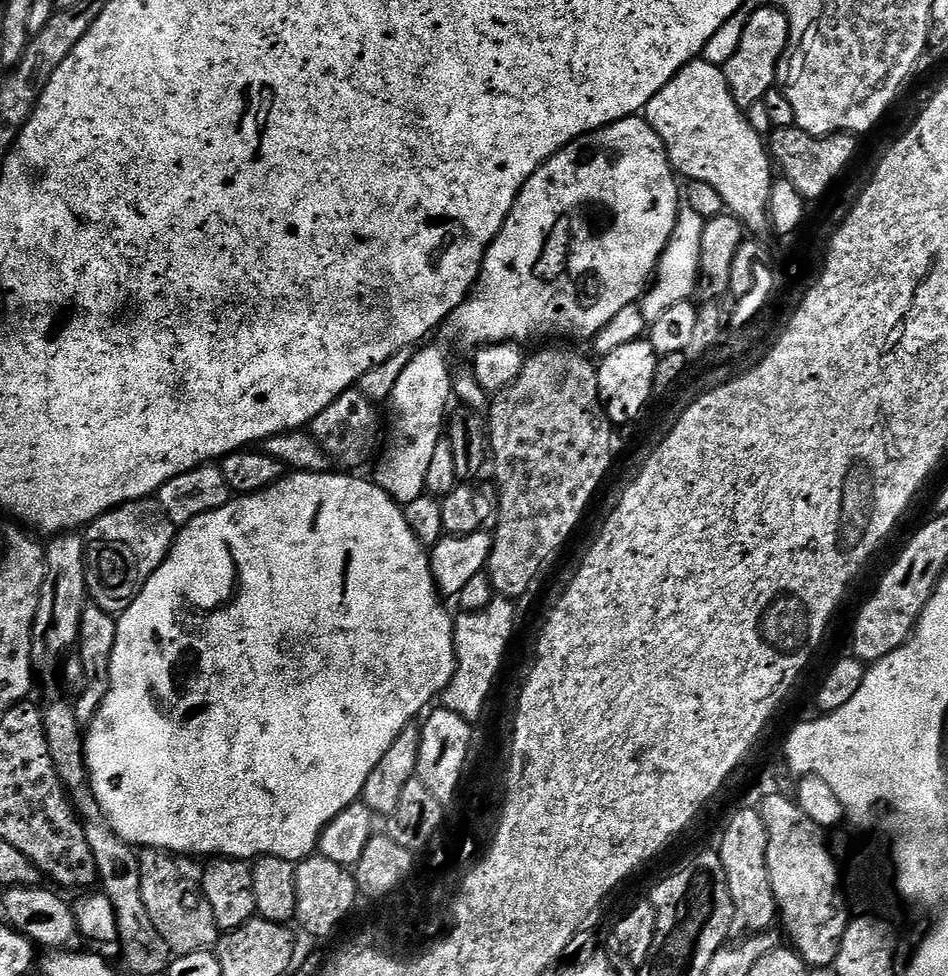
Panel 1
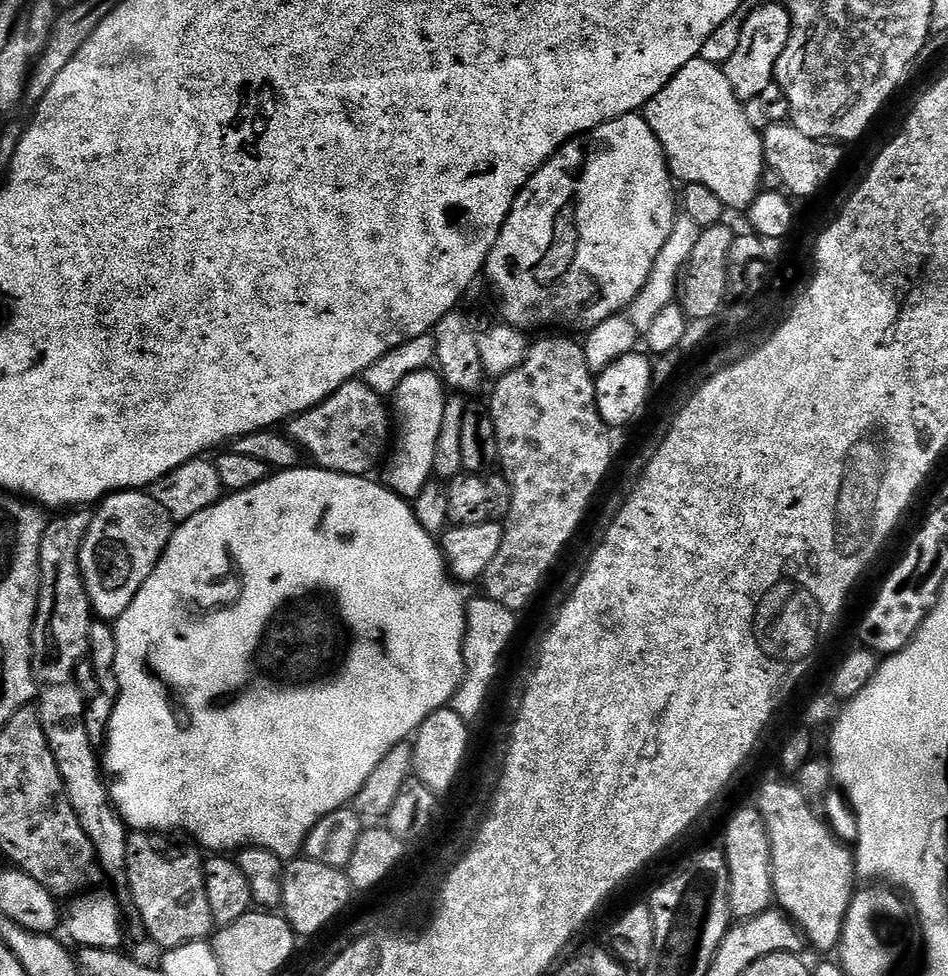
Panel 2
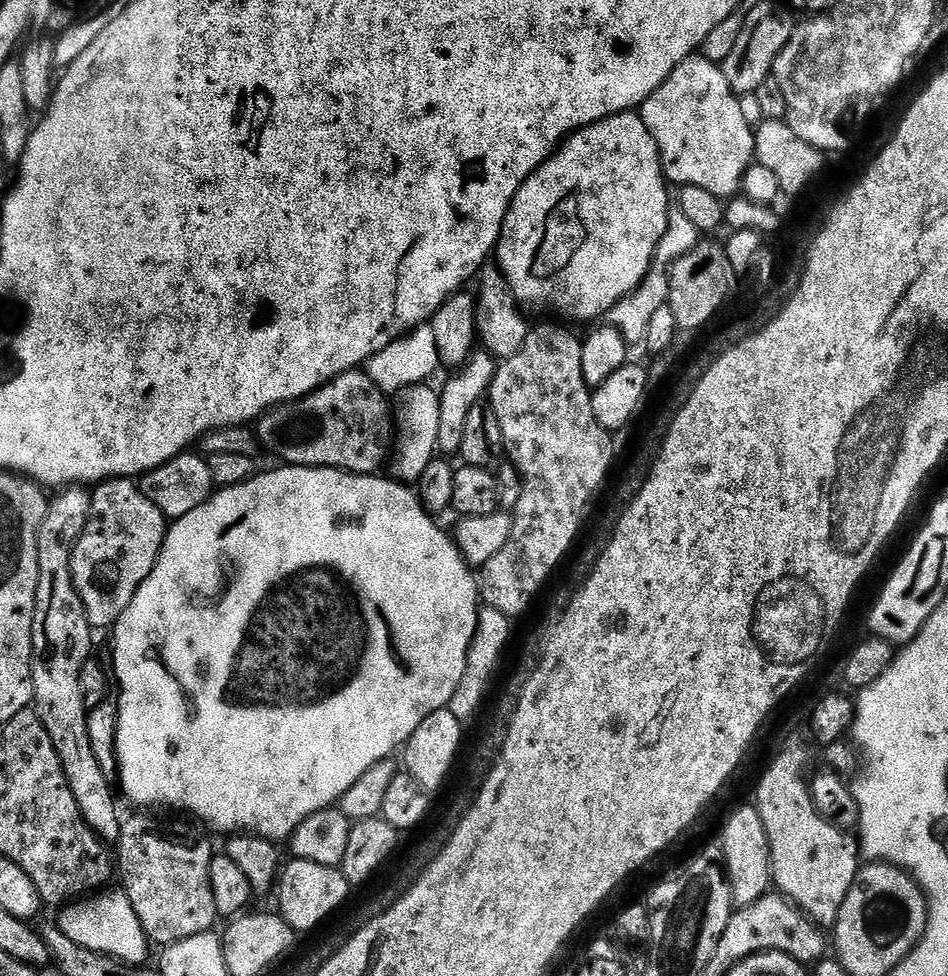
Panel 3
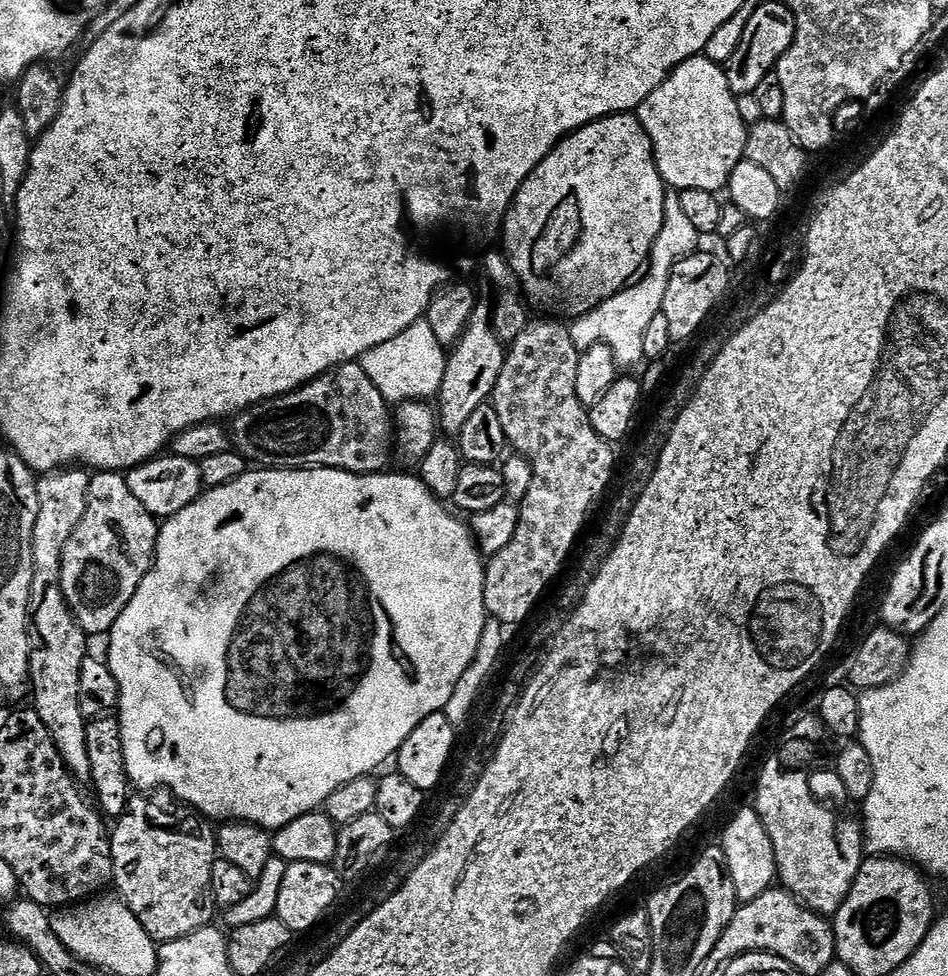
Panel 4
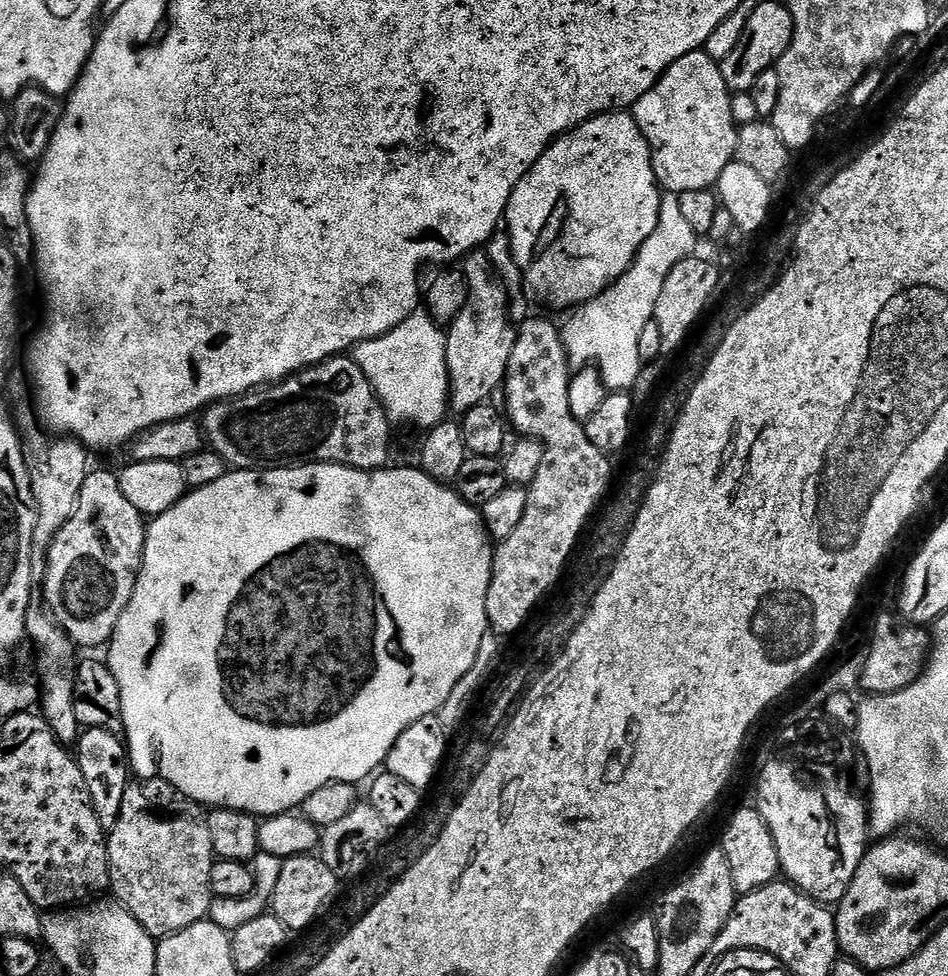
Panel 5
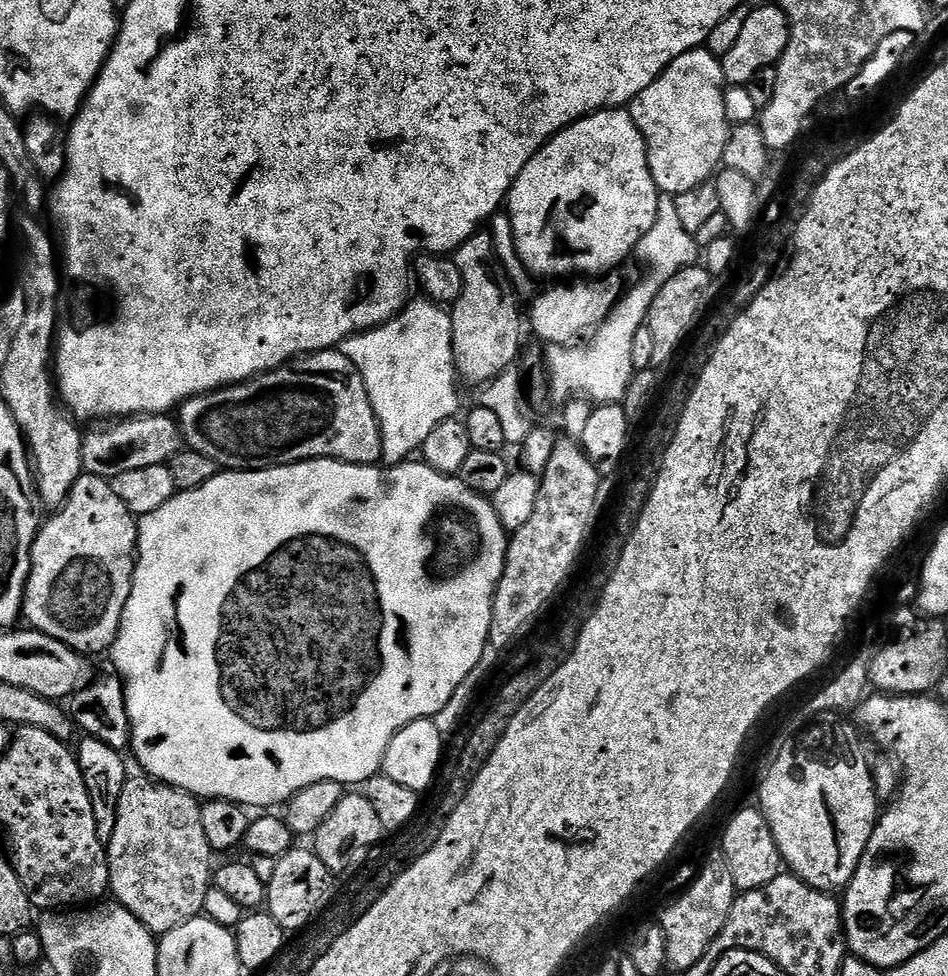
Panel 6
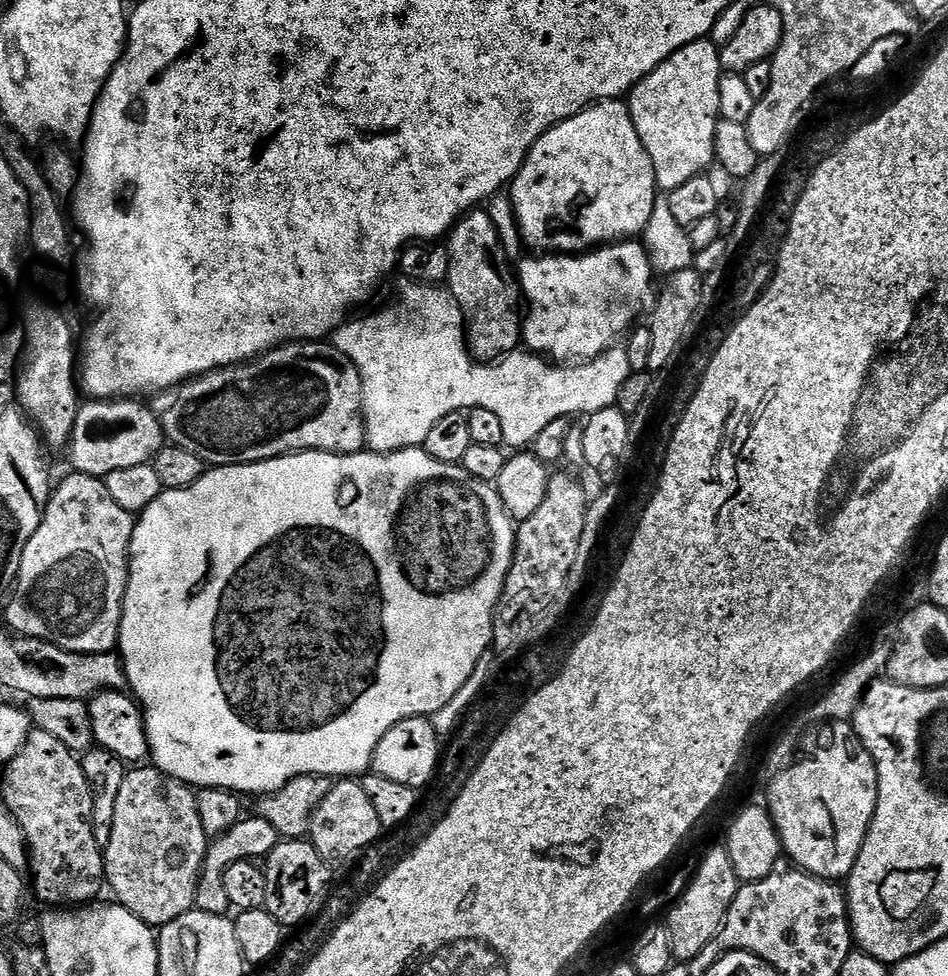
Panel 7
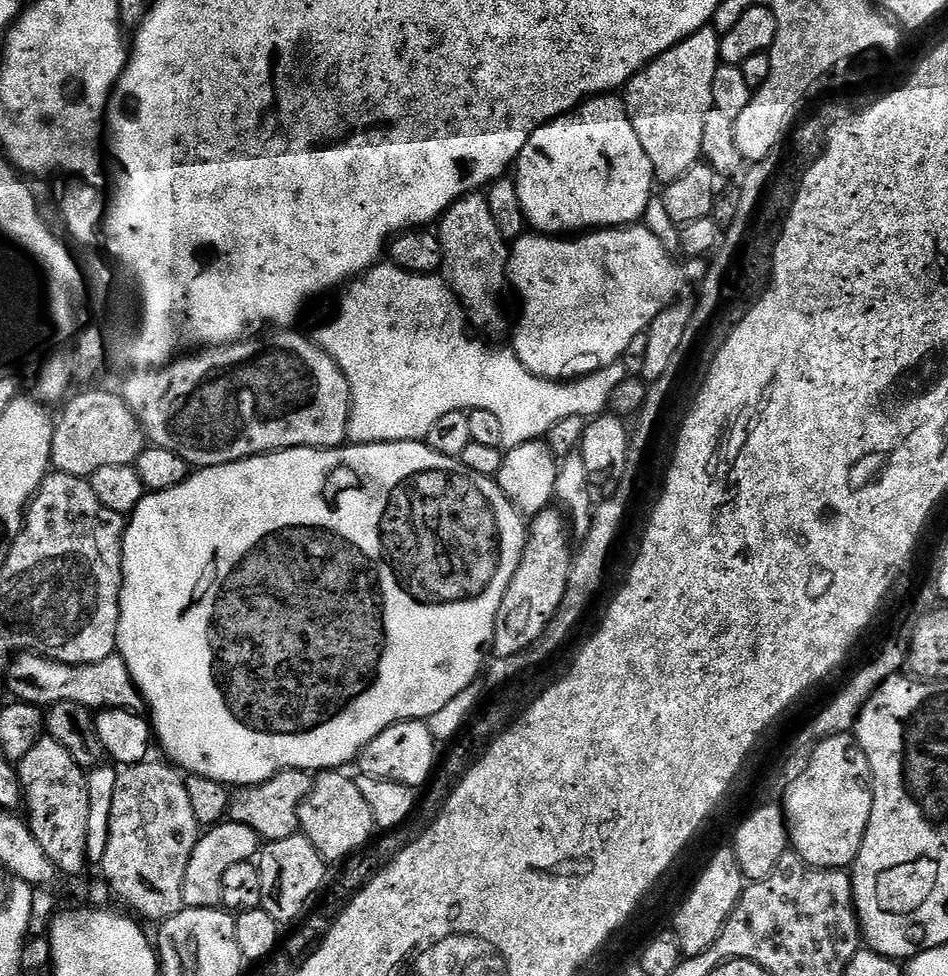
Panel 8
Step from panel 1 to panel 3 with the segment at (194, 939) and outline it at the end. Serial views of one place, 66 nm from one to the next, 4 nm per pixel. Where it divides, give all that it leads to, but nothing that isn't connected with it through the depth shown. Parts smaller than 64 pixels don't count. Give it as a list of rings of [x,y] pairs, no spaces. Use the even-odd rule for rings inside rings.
[[[140,816],[133,820],[125,819],[121,823],[120,837],[114,845],[118,880],[120,876],[124,883],[121,884],[122,891],[130,898],[130,906],[134,914],[138,914],[138,922],[153,945],[177,944],[186,938],[194,938],[194,934],[213,931],[212,923],[217,923],[218,920],[214,896],[210,890],[210,862],[213,855],[211,842],[200,836],[191,836],[190,833],[179,832],[176,828],[159,828],[154,821],[143,820]]]

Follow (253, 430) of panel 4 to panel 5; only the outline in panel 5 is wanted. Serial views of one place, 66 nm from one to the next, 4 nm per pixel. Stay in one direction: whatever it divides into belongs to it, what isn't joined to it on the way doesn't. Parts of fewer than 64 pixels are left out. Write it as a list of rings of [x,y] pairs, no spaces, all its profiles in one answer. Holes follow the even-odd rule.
[[[344,354],[287,376],[277,384],[269,384],[244,396],[233,396],[231,400],[219,400],[216,404],[208,405],[202,413],[202,431],[207,447],[236,470],[290,468],[301,464],[340,464],[343,468],[374,472],[389,463],[391,427],[393,425],[388,413],[380,405],[366,374],[362,374],[355,360]]]

